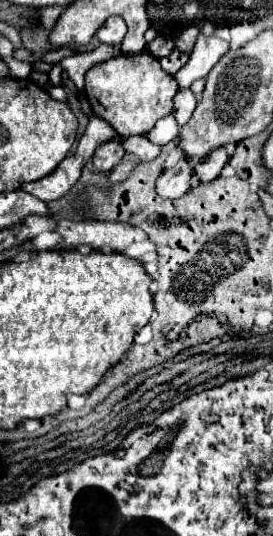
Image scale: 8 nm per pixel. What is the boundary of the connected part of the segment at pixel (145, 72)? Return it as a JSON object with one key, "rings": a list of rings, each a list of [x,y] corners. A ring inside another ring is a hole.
{"rings":[[[147,52],[121,54],[111,60],[93,64],[85,74],[85,96],[95,116],[113,126],[117,134],[147,134],[155,122],[173,110],[177,82],[167,74],[159,60]]]}

